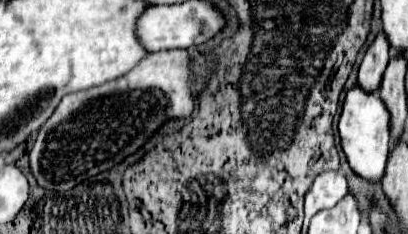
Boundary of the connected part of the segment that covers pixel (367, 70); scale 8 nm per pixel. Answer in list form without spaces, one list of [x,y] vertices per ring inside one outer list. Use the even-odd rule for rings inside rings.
[[[379,31],[361,61],[359,85],[363,83],[363,85],[367,85],[367,89],[377,89],[387,61],[389,61],[389,41],[387,41],[385,33]]]

